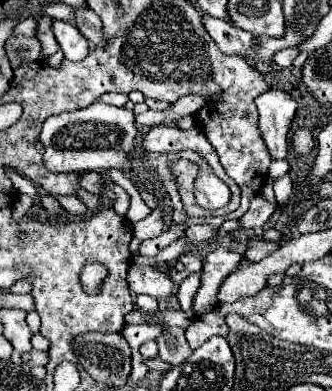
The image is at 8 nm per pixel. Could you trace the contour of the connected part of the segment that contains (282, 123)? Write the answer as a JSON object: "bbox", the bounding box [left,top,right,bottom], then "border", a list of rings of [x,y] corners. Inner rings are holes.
{"bbox":[255,89,297,159],"border":[[[269,89],[255,99],[259,109],[259,129],[269,147],[273,159],[285,159],[289,151],[289,127],[297,111],[297,103],[289,99],[289,93]]]}

